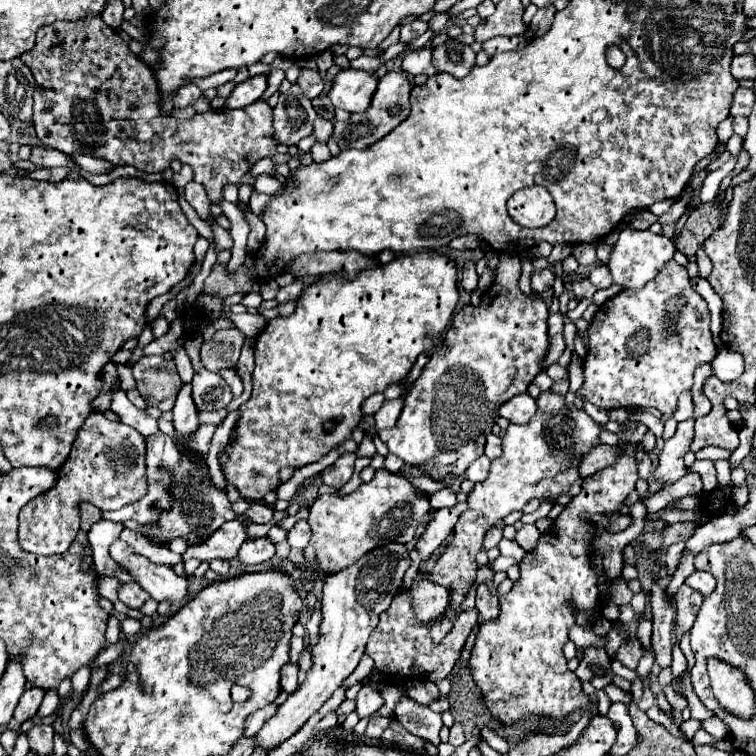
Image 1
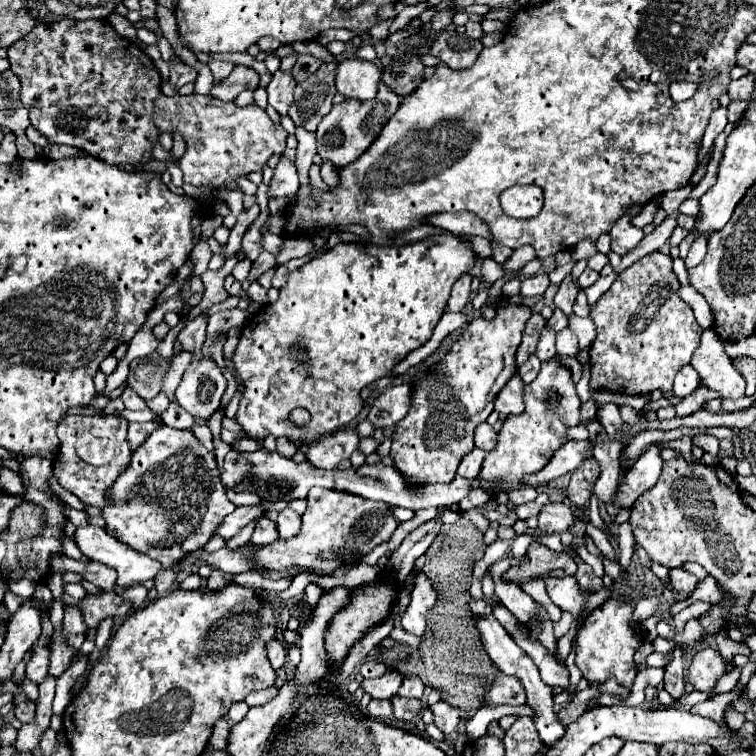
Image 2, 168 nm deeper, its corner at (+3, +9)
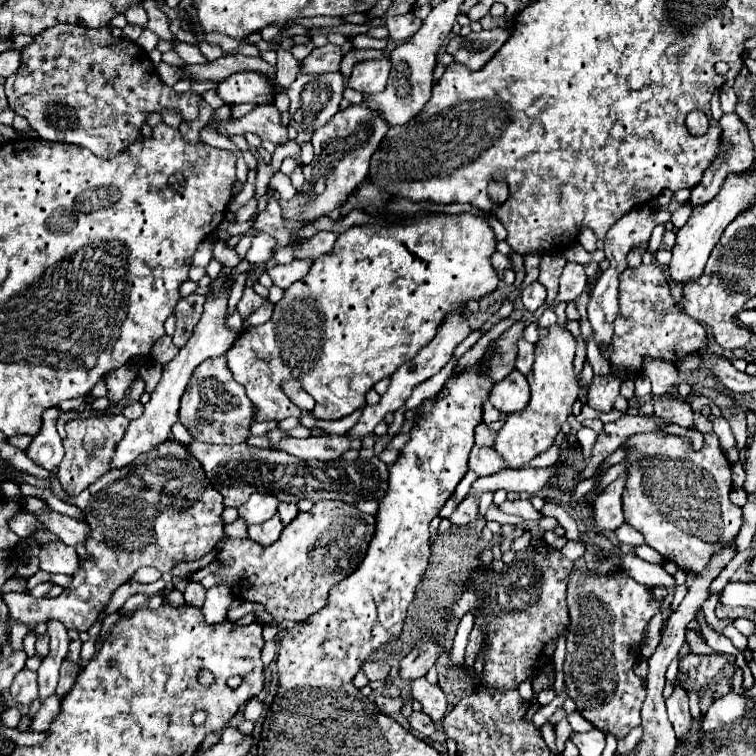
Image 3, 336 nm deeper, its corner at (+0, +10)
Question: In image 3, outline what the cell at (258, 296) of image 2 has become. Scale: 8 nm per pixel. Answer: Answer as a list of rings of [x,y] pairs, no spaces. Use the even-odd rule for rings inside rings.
[[[247,287],[247,289],[243,291],[243,297],[241,297],[241,301],[239,301],[237,309],[239,309],[241,317],[245,319],[249,313],[253,313],[253,311],[255,311],[257,307],[261,307],[265,301],[267,301],[267,299],[263,299],[263,297],[261,297],[261,295],[257,295],[251,287]]]

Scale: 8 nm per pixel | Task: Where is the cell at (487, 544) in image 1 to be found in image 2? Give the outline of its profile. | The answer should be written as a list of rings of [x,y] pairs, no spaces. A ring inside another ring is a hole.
[[[470,508],[470,510],[464,510],[464,518],[468,518],[470,522],[474,522],[482,532],[488,528],[488,520],[482,516],[482,512],[480,510],[476,510],[476,508]]]

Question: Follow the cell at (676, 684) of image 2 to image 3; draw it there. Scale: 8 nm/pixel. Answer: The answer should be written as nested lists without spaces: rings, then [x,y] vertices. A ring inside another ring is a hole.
[[[681,685],[673,687],[671,697],[665,701],[667,703],[667,713],[669,713],[669,721],[675,727],[677,737],[685,735],[691,727],[691,713],[689,713],[689,697],[685,693],[685,689]]]

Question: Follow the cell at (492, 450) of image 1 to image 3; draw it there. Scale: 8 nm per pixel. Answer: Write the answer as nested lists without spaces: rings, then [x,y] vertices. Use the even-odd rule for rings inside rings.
[[[481,423],[475,429],[475,445],[479,445],[479,447],[493,447],[495,437],[497,437],[497,431],[489,429],[485,423]]]

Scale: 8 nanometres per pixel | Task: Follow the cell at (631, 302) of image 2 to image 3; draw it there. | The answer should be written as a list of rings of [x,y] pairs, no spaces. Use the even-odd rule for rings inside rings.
[[[659,263],[639,265],[625,269],[619,277],[619,315],[613,323],[613,341],[601,345],[601,353],[609,357],[613,369],[627,369],[627,373],[639,375],[645,359],[665,359],[677,365],[691,353],[699,353],[707,347],[707,331],[701,323],[689,317],[673,299],[667,269]]]

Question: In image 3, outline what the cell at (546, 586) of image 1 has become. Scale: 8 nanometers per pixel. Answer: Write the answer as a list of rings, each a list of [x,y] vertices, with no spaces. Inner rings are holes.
[[[613,375],[595,377],[589,387],[589,393],[587,393],[587,403],[603,413],[613,411],[613,401],[619,395],[619,385],[621,385],[621,381]]]

